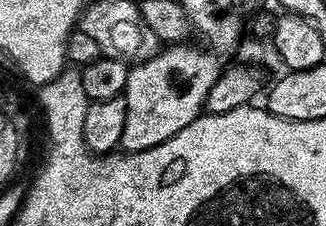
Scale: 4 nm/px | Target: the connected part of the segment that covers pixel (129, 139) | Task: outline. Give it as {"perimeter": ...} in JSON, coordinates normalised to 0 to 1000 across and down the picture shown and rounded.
{"perimeter":[[[528,190],[494,212],[460,261],[408,283],[393,310],[387,385],[374,425],[387,438],[387,562],[374,580],[365,655],[383,659],[396,686],[448,668],[460,650],[485,650],[521,597],[546,597],[558,562],[595,544],[595,527],[629,496],[632,420],[644,420],[644,385],[675,345],[681,283],[638,217],[598,217],[589,190]]]}

